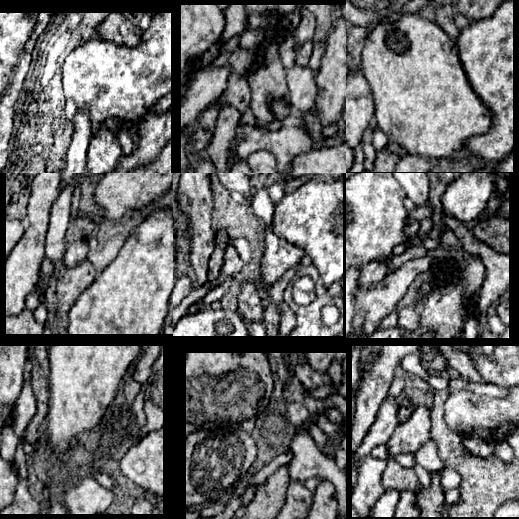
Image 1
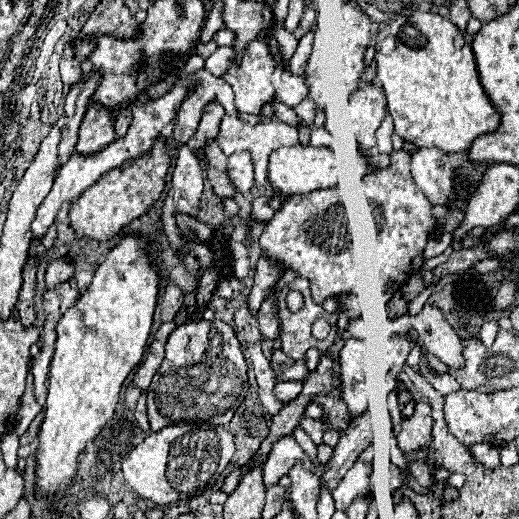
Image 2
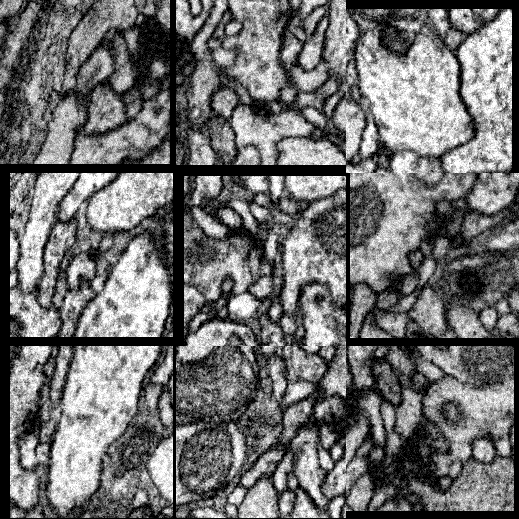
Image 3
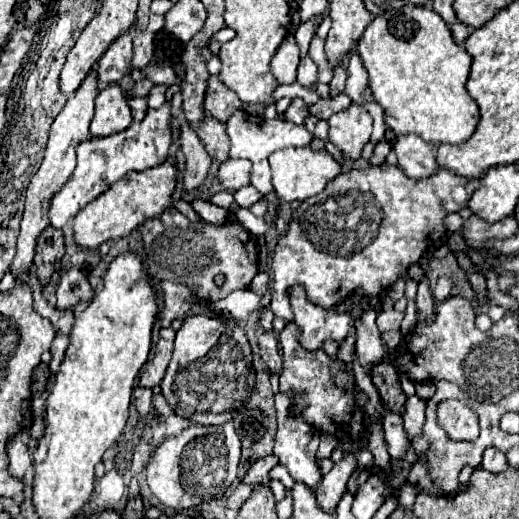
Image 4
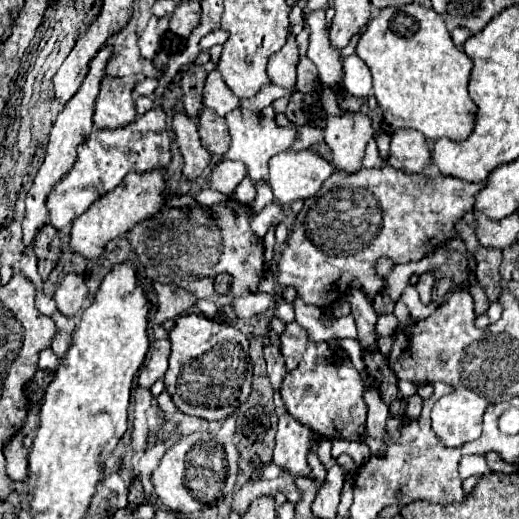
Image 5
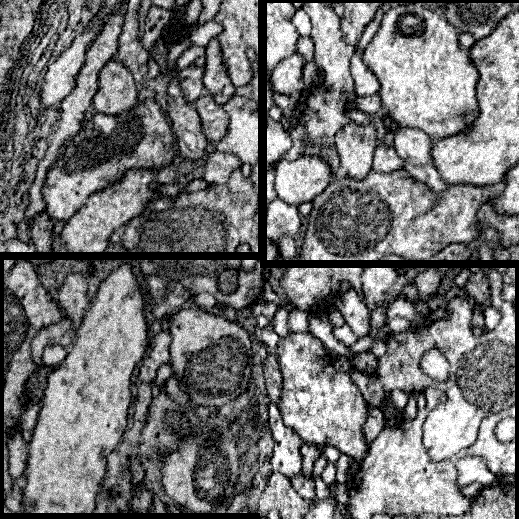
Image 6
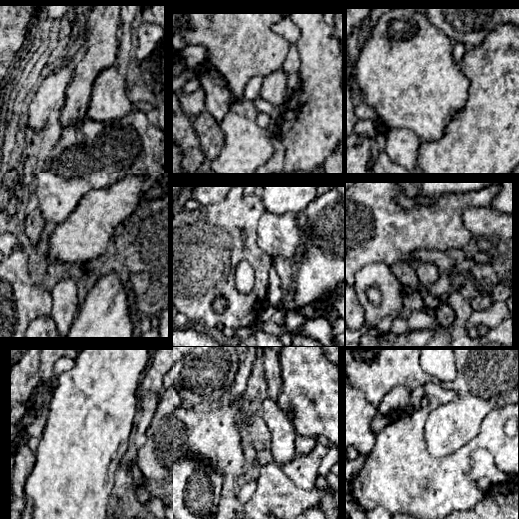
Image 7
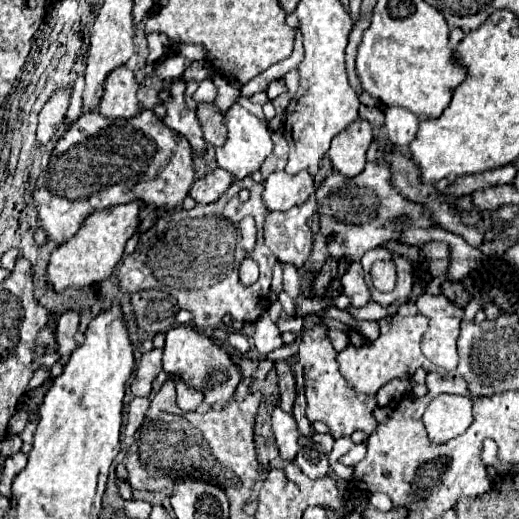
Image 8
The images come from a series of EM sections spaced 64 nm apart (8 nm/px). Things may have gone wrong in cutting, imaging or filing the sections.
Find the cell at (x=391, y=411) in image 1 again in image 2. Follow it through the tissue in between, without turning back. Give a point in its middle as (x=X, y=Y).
(x=362, y=431)

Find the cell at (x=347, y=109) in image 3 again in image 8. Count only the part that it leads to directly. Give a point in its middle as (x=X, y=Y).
(x=348, y=157)

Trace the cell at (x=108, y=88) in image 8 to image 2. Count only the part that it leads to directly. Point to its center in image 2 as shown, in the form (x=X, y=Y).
(x=98, y=130)

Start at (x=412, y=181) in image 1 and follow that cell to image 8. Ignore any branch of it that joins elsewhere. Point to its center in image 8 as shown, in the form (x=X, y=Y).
(x=402, y=125)

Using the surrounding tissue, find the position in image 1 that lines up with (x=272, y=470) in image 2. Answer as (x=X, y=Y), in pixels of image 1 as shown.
(x=294, y=475)

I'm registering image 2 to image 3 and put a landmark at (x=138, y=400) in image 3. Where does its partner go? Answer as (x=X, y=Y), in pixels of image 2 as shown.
(x=118, y=402)

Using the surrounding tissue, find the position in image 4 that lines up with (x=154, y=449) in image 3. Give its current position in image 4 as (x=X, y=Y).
(x=144, y=450)

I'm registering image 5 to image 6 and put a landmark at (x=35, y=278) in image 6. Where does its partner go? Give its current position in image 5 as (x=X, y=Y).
(x=32, y=284)

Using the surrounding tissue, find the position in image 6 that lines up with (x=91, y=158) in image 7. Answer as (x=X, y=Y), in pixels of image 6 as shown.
(x=99, y=145)

